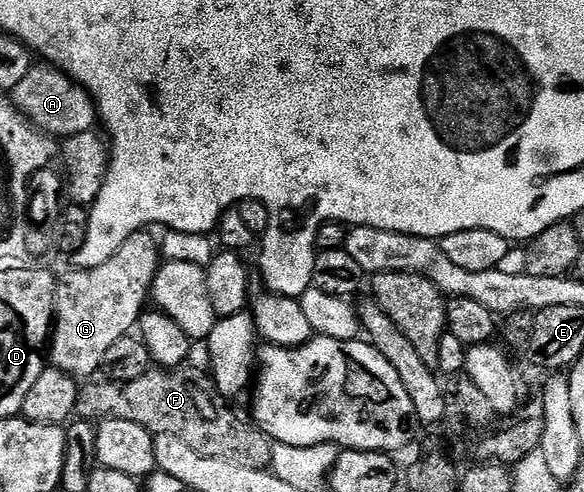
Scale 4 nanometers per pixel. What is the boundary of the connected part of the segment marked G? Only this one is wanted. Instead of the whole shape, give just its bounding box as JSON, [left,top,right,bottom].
[50,233,162,380]

